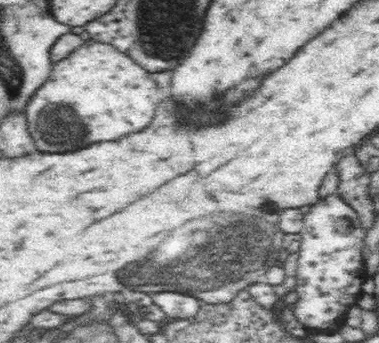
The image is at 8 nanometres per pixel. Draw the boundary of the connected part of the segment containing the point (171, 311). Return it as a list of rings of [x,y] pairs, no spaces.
[[[158,292],[150,294],[155,304],[166,320],[187,319],[198,314],[202,300],[190,294],[176,294],[176,292]]]

